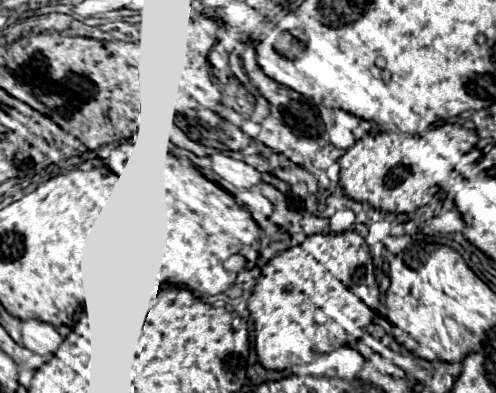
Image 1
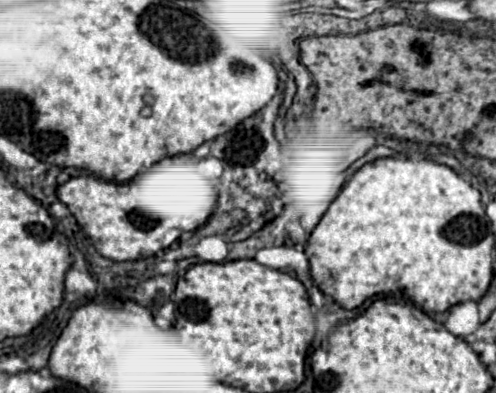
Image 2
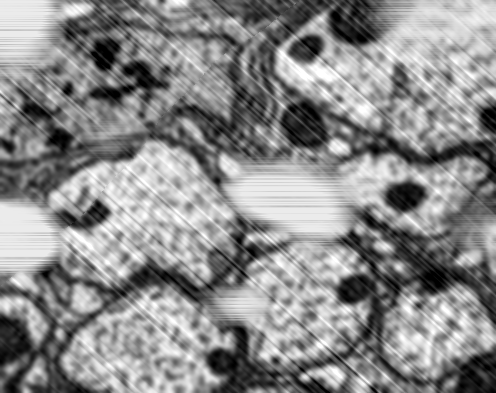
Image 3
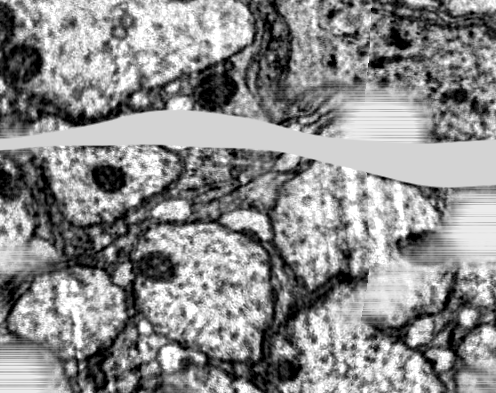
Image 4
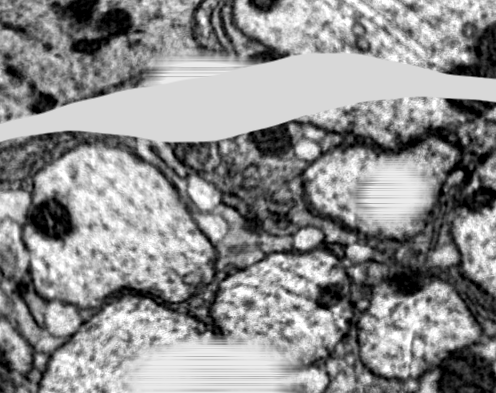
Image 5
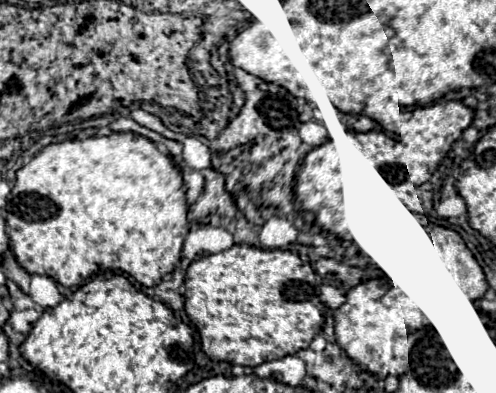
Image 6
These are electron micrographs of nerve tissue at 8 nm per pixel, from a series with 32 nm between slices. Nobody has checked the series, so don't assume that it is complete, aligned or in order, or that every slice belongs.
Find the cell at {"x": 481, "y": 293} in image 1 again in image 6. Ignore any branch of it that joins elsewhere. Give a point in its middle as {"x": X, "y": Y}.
{"x": 395, "y": 322}

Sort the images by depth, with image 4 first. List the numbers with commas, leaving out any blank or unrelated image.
4, 6, 2, 3, 5, 1

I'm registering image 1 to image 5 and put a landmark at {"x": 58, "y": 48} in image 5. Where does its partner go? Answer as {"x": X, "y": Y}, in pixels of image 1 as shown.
{"x": 34, "y": 115}

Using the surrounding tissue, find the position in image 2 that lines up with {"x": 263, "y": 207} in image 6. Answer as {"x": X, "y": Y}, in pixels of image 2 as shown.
{"x": 233, "y": 228}

